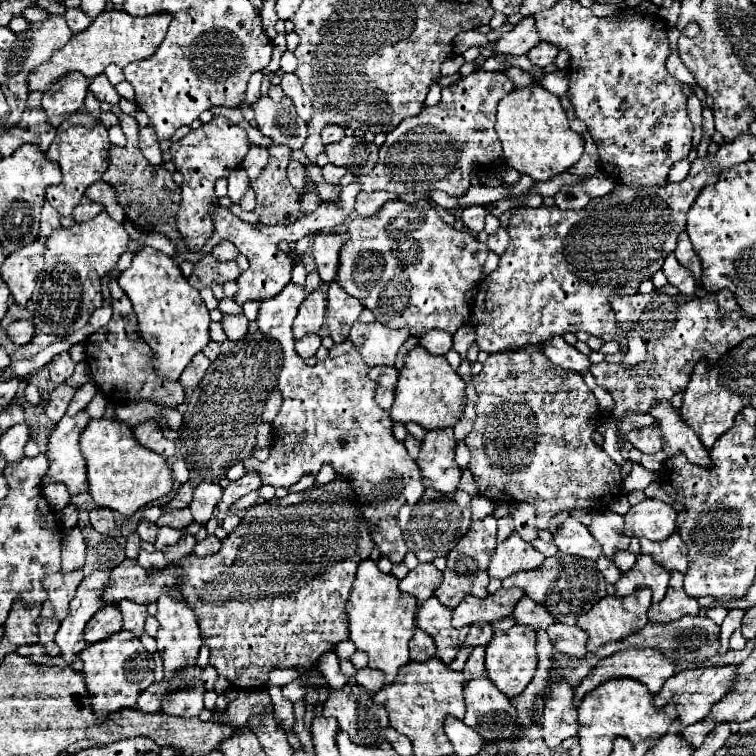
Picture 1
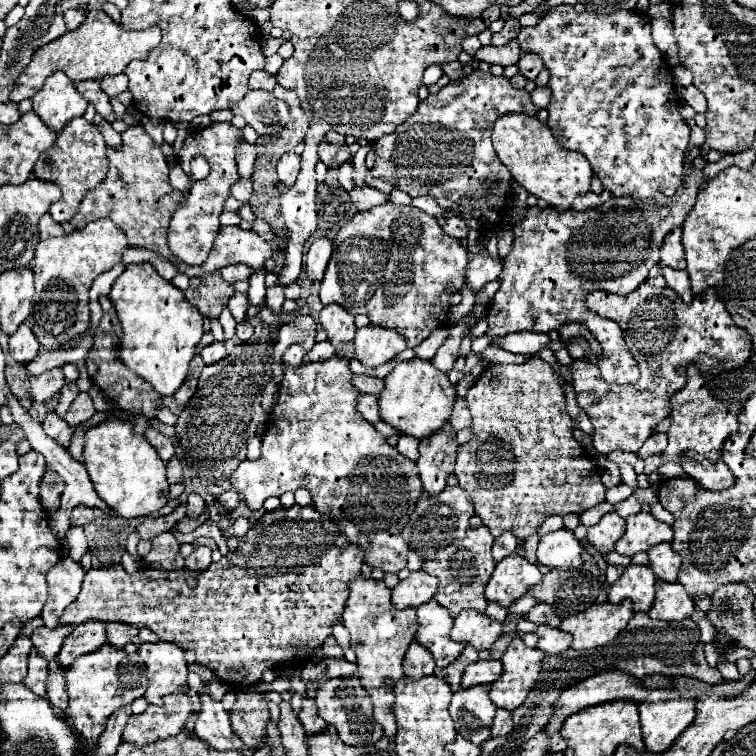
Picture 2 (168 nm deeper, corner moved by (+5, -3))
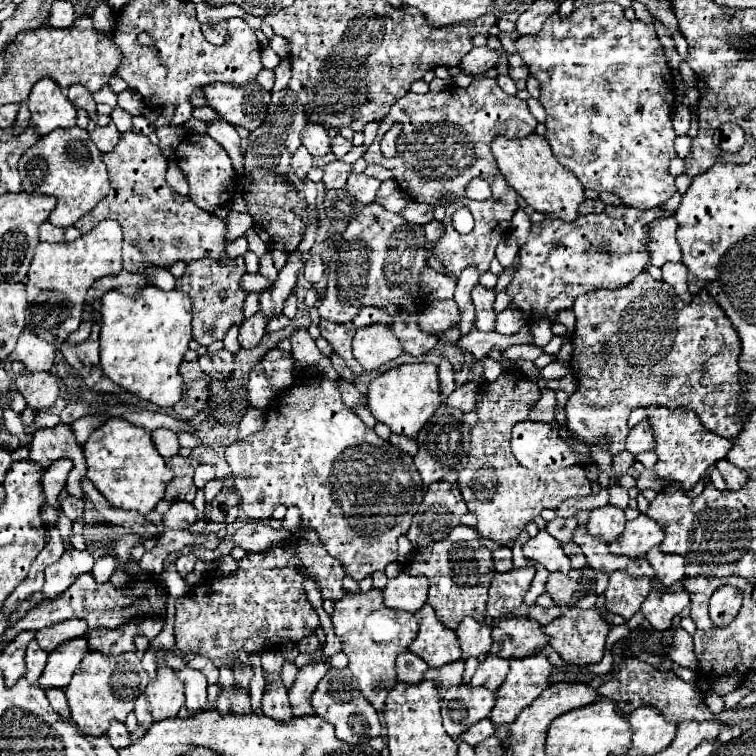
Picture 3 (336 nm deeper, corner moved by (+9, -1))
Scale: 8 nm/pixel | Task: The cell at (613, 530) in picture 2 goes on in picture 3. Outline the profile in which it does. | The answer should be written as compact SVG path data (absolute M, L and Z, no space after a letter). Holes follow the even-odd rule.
M604 505L604 507L590 511L588 533L604 539L606 543L612 543L624 531L624 523L626 523L626 517L620 507Z

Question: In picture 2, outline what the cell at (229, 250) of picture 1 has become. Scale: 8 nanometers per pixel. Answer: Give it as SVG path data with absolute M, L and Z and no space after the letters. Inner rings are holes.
M226 265L220 269L220 275L228 281L228 283L234 283L234 281L240 281L240 279L248 279L250 277L250 271L246 265Z

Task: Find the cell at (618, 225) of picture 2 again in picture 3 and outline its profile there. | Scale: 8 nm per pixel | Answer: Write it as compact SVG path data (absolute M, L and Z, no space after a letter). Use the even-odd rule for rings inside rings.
M608 205L600 215L580 215L572 223L564 223L556 217L534 223L520 251L522 265L506 289L512 297L512 305L530 321L538 317L554 321L562 309L572 307L578 295L628 285L650 261L644 243L648 239L648 225L668 215L670 213L660 209L640 211L626 205Z

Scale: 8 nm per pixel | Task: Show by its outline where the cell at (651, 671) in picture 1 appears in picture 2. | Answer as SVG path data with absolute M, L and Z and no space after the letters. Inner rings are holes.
M604 671L596 677L588 677L576 685L566 687L564 693L556 699L556 703L554 703L556 711L554 711L552 719L548 721L548 735L550 735L550 747L548 749L550 751L564 751L566 749L566 739L562 739L560 729L562 729L568 715L578 713L590 705L598 705L598 703L606 703L606 701L614 701L614 699L634 699L636 703L642 703L642 699L648 697L648 691L652 691L652 689L644 687L644 683L640 683L634 675L628 675L626 671Z

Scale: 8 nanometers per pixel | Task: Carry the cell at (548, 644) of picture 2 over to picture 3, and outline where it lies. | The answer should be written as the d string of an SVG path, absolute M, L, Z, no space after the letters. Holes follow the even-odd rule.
M528 617L504 619L494 627L494 645L490 653L510 659L510 657L528 657L540 653L548 645L548 637L542 633L542 627Z

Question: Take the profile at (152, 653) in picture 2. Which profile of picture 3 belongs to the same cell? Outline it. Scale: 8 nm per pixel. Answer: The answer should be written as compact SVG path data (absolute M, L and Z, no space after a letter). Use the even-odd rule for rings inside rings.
M158 667L158 677L152 679L146 691L136 699L136 719L142 729L150 729L156 721L174 719L184 705L184 685L168 667Z

